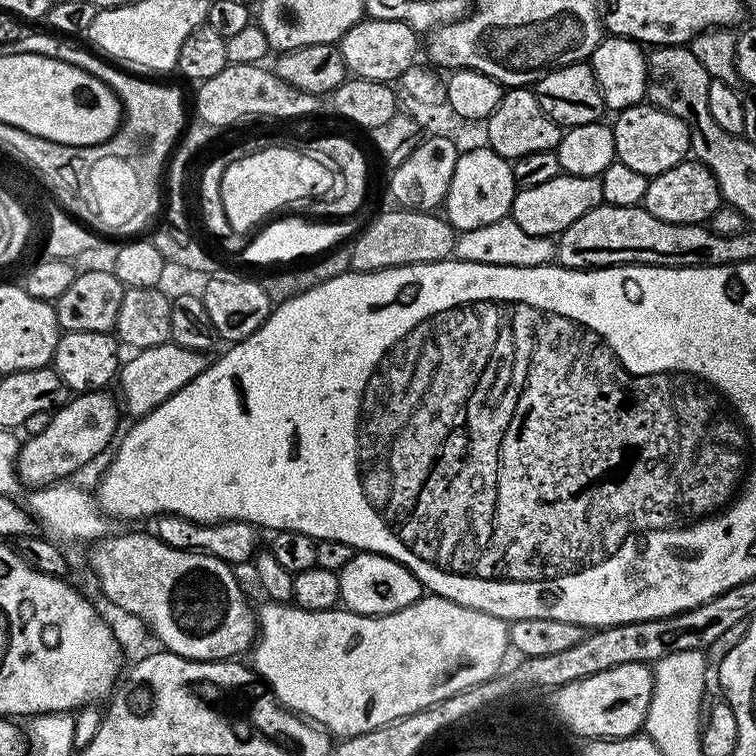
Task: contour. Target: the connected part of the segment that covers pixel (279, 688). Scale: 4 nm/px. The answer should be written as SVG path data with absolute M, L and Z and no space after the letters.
M425 594L410 606L385 616L363 616L357 612L347 610L311 612L305 608L289 606L284 602L264 602L264 605L258 608L258 635L250 652L250 657L252 656L250 664L257 677L272 689L277 700L285 708L289 708L296 715L302 716L305 720L323 728L325 732L333 737L343 738L345 736L366 734L366 730L374 730L378 726L389 724L398 718L414 714L418 710L422 710L431 704L442 702L470 686L492 679L493 676L501 671L502 665L500 663L503 662L504 655L509 655L509 652L508 624L505 621L498 619L497 616L486 614L482 610L474 610L473 608L462 606L458 602L450 602L441 596Z

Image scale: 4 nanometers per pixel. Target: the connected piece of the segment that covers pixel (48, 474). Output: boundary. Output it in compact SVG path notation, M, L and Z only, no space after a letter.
M111 391L81 392L48 416L48 425L38 434L28 436L21 443L16 456L16 479L28 490L49 488L72 478L95 456L100 456L117 439L116 427L120 424L122 408Z

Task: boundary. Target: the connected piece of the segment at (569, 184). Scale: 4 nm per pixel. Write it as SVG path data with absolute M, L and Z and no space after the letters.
M561 174L538 186L520 188L513 198L510 215L514 222L518 222L518 226L522 226L522 230L526 230L526 234L556 238L566 230L566 226L570 226L570 222L578 222L582 214L602 203L604 195L599 178Z

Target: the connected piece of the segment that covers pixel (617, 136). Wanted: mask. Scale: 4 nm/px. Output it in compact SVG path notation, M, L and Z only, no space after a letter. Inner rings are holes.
M641 102L615 113L616 121L611 121L613 132L615 159L621 164L630 166L630 170L638 170L638 174L649 178L662 174L674 166L678 166L689 155L692 143L688 128L682 118L674 118L666 110Z

